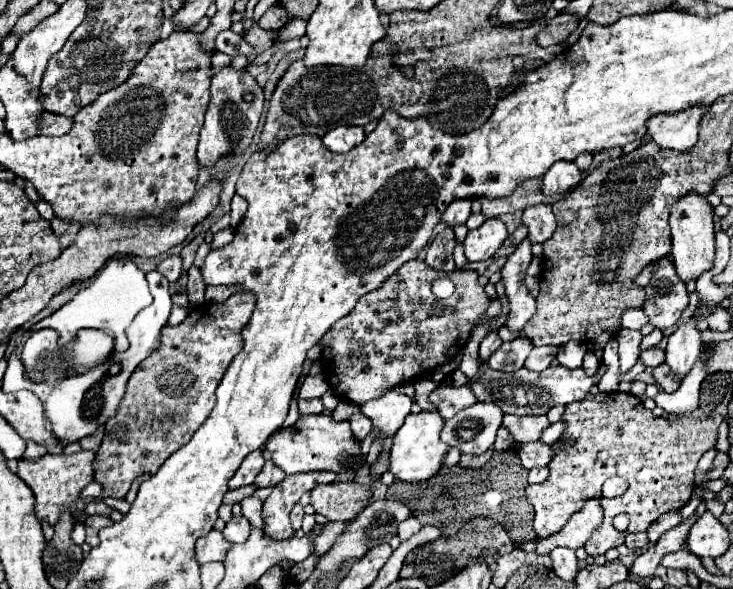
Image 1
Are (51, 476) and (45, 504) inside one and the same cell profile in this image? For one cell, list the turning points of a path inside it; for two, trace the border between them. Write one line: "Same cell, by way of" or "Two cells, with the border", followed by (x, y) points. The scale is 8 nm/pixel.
Same cell, by way of (44, 489)

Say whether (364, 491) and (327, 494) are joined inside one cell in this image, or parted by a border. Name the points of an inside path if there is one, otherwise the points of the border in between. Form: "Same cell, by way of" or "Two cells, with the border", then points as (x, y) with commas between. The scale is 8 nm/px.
Same cell, by way of (335, 495)

